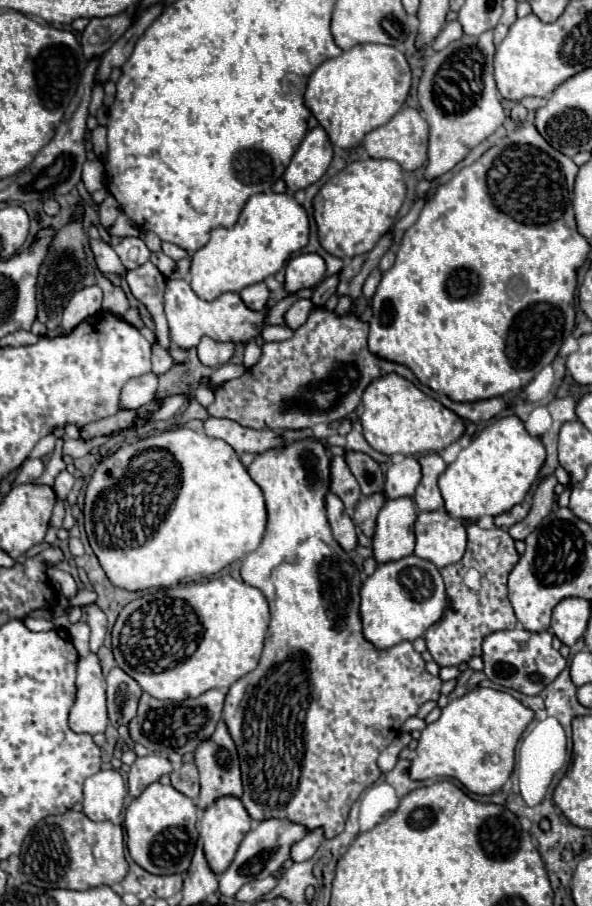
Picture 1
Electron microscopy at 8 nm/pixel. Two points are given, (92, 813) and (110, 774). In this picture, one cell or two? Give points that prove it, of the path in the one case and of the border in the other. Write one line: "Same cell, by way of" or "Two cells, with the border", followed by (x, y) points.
Same cell, by way of (110, 793)

